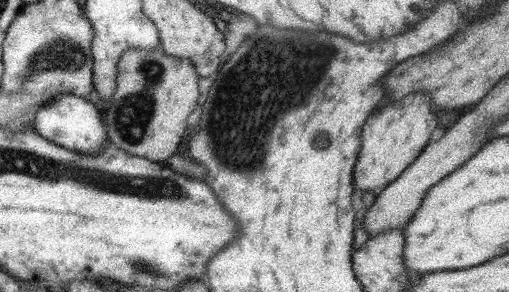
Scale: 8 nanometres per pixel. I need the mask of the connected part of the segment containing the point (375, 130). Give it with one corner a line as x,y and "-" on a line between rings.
412,92
405,98
380,105
370,114
360,130
360,148
352,170
352,187
362,193
377,193
393,182
428,144
431,132
437,126
428,96

